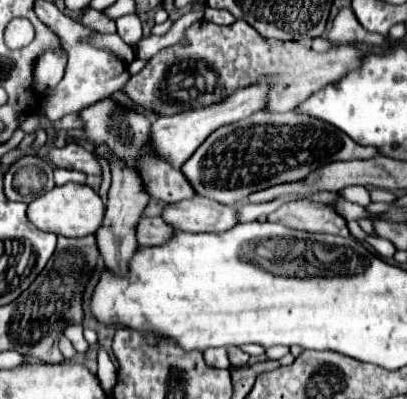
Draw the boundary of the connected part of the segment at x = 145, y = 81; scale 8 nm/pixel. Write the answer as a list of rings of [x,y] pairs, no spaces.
[[[201,19],[201,21],[195,21],[187,29],[185,35],[189,39],[187,47],[173,45],[173,47],[167,47],[167,49],[159,51],[155,57],[149,59],[149,63],[137,75],[133,75],[127,81],[127,85],[123,89],[137,105],[143,105],[145,109],[155,111],[159,115],[173,115],[173,113],[195,109],[195,107],[201,107],[201,105],[217,103],[217,101],[221,101],[221,97],[227,97],[235,89],[251,85],[253,81],[257,81],[257,77],[271,75],[271,89],[269,89],[267,107],[275,113],[285,113],[285,111],[291,111],[291,109],[299,107],[307,97],[311,97],[313,93],[331,85],[333,81],[339,81],[347,73],[357,71],[361,67],[361,61],[365,59],[365,55],[371,55],[371,53],[365,53],[357,47],[341,47],[341,49],[331,49],[327,53],[315,53],[311,47],[299,45],[295,41],[263,39],[245,21],[235,21],[233,25],[221,27],[221,25],[215,25],[215,23],[209,23],[209,21]]]

